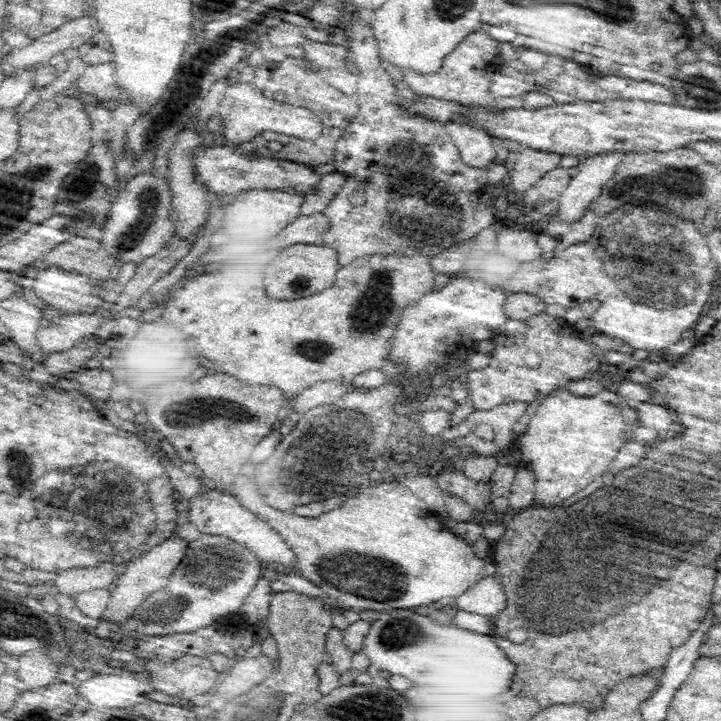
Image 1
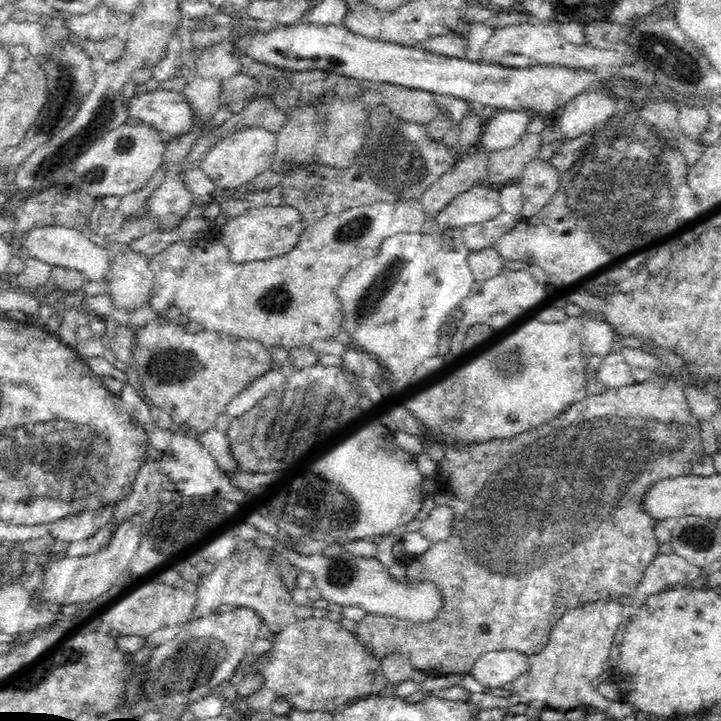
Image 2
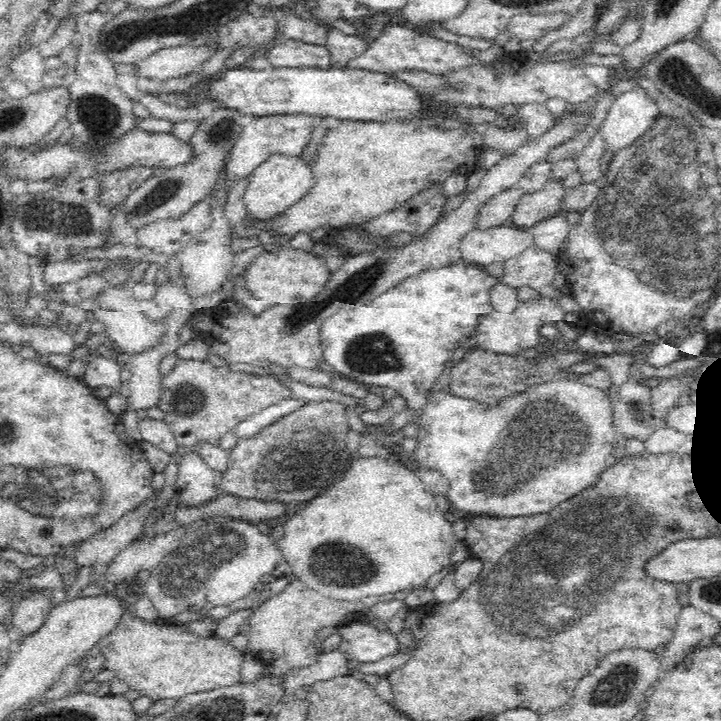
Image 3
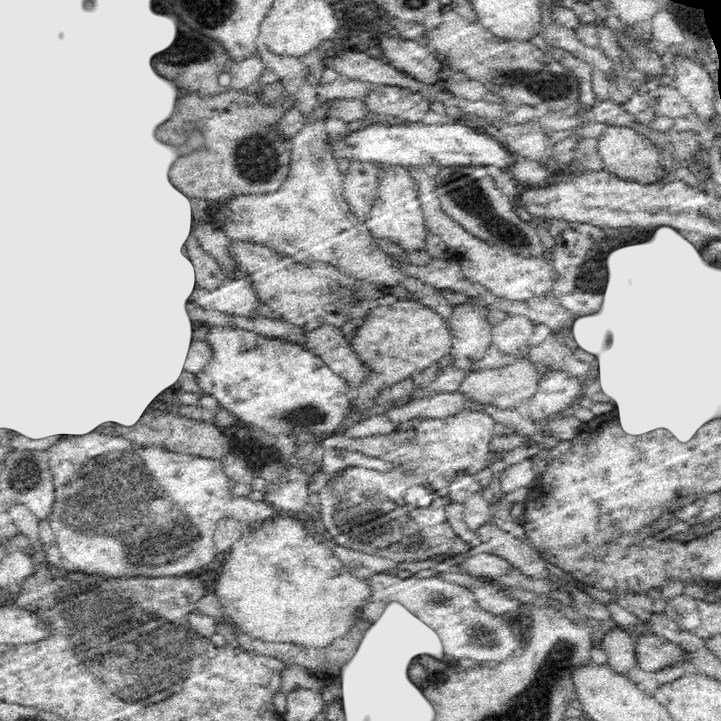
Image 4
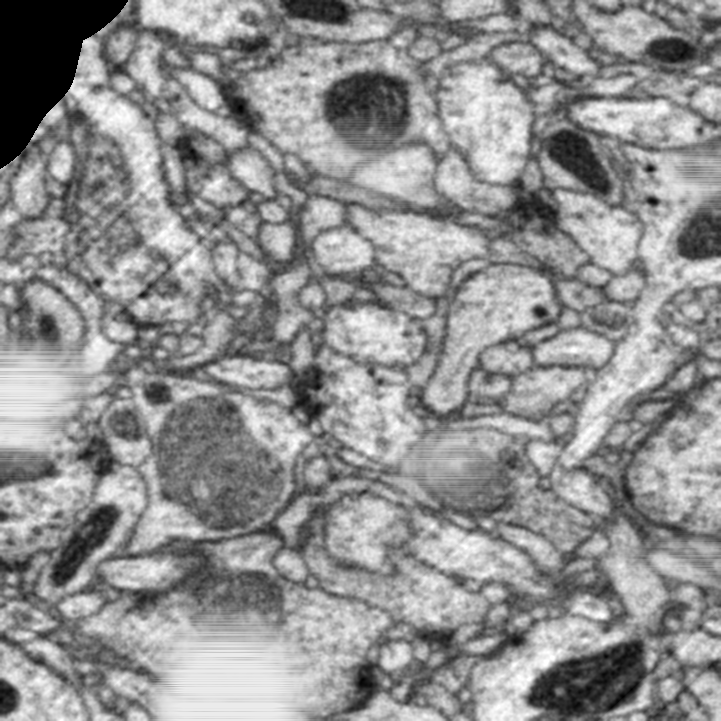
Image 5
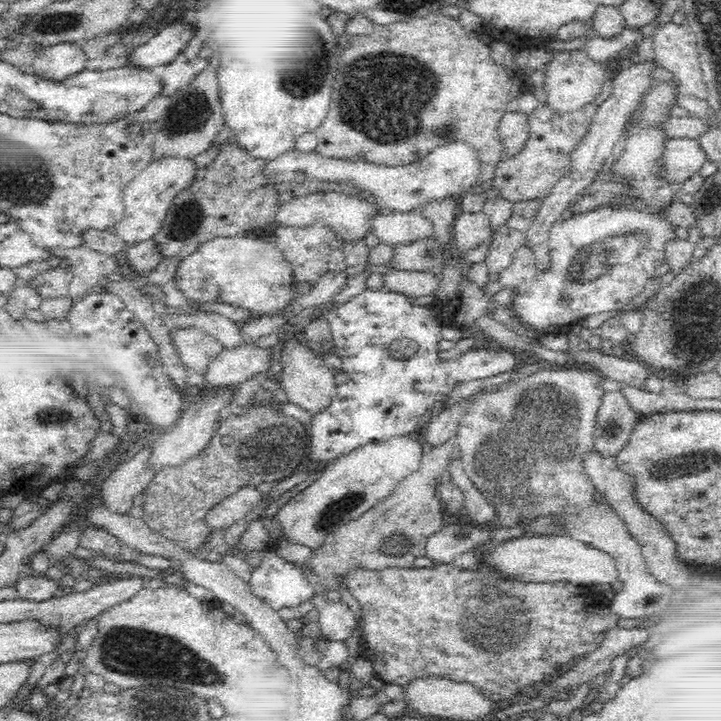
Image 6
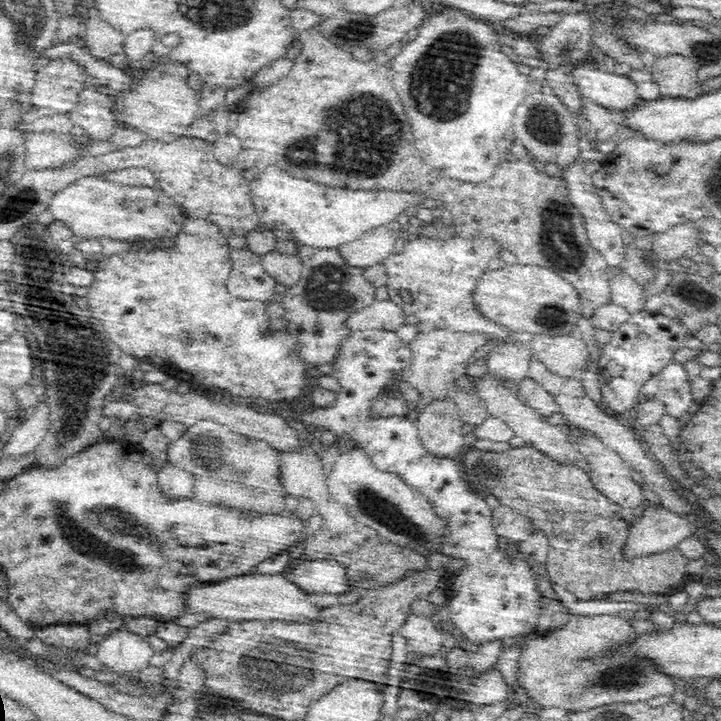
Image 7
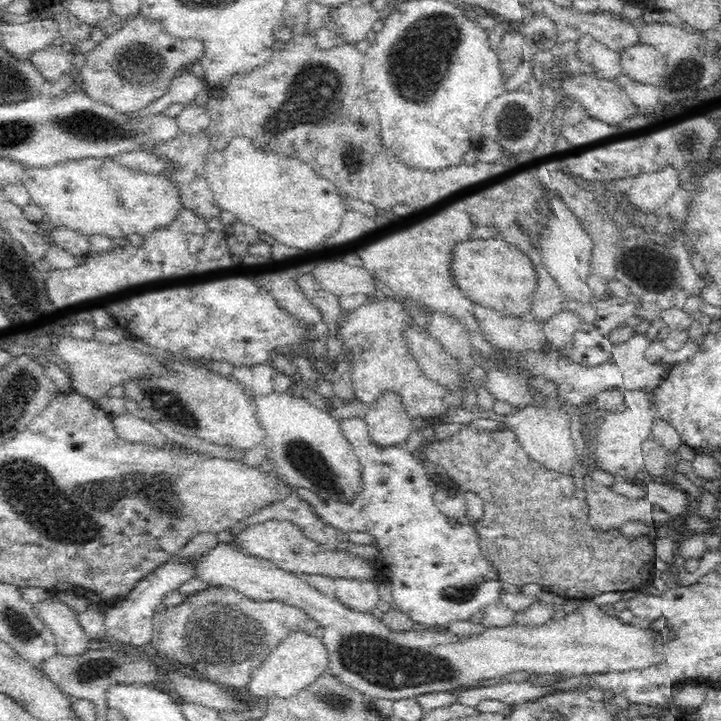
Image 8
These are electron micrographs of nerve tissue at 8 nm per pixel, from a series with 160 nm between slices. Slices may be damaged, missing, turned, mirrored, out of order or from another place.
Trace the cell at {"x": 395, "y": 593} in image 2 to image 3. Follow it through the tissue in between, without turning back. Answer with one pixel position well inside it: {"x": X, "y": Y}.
{"x": 367, "y": 644}

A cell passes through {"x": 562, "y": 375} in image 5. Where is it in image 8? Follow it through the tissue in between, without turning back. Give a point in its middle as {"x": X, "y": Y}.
{"x": 529, "y": 334}

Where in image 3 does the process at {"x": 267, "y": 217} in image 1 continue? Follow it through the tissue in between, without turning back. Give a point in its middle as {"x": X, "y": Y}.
{"x": 281, "y": 181}

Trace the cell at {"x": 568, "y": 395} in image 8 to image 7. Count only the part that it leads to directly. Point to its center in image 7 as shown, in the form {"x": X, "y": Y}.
{"x": 672, "y": 386}

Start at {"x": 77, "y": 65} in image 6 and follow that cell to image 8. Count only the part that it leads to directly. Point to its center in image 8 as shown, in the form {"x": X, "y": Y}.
{"x": 644, "y": 64}

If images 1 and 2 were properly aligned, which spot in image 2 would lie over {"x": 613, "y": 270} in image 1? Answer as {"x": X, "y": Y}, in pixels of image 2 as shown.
{"x": 589, "y": 233}

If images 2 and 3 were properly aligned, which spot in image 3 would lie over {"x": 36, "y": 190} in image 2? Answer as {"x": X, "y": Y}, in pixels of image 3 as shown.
{"x": 78, "y": 243}

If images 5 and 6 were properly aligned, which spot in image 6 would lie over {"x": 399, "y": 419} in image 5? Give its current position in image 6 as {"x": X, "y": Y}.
{"x": 349, "y": 399}

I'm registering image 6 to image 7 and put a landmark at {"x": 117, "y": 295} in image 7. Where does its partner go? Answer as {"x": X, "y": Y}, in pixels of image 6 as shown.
{"x": 633, "y": 253}

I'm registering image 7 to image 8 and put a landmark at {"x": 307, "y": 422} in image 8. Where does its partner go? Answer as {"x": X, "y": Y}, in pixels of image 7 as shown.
{"x": 359, "y": 451}

